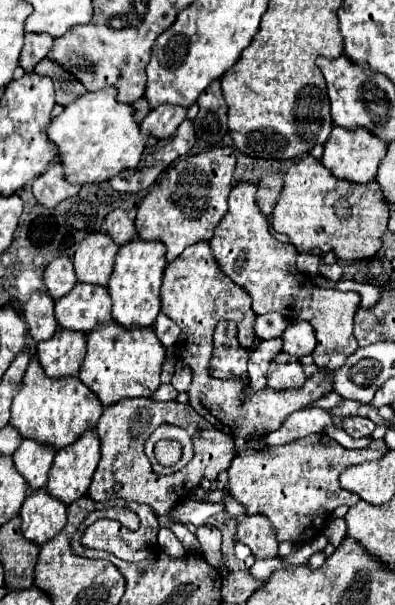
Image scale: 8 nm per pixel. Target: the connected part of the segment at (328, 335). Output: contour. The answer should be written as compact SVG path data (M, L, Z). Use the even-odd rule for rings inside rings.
M240 182L238 186L232 188L230 198L228 198L228 212L222 218L222 222L216 226L214 238L210 240L212 256L216 258L216 264L228 276L232 282L238 282L242 290L252 298L252 310L256 314L268 314L268 312L280 312L284 318L290 320L306 320L314 326L316 340L318 340L318 360L316 366L320 368L338 368L344 364L344 360L358 348L356 338L352 334L352 320L360 304L360 294L358 292L340 292L340 290L324 290L324 288L306 288L306 278L298 272L296 268L296 256L298 252L290 248L288 244L278 242L270 230L266 218L260 214L256 206L256 186L254 184L244 184Z

